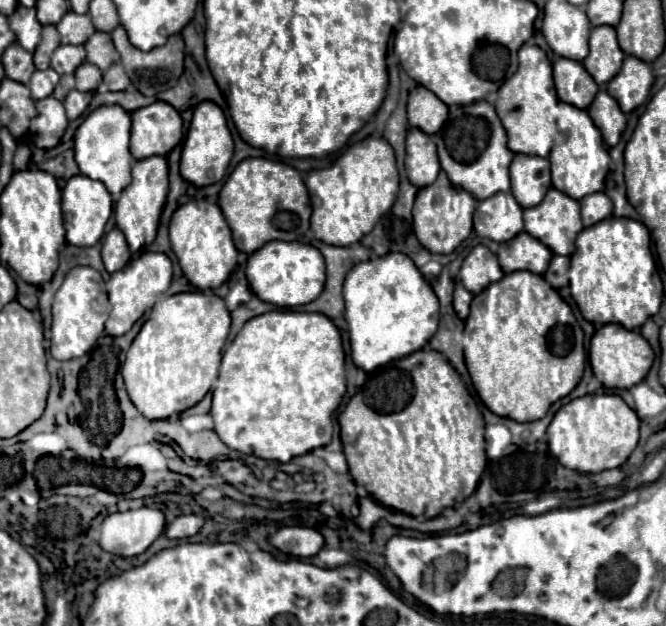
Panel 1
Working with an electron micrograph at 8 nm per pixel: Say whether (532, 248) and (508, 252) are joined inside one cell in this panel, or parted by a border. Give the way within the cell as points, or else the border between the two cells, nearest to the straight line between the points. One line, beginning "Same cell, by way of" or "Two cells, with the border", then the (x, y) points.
Same cell, by way of (523, 258)

